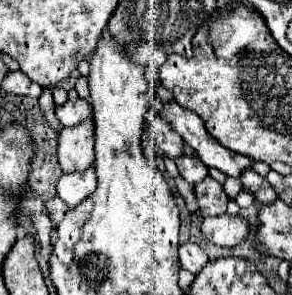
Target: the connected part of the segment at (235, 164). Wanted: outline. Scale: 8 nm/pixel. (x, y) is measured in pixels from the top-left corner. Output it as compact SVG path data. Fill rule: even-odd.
M170 102L170 104L164 104L162 116L184 138L184 142L198 152L200 160L206 166L218 168L226 176L232 176L232 178L240 178L240 174L244 174L244 170L252 168L252 162L254 162L252 158L248 158L244 154L236 154L236 152L220 146L206 132L204 122L194 112L180 108L176 102Z

